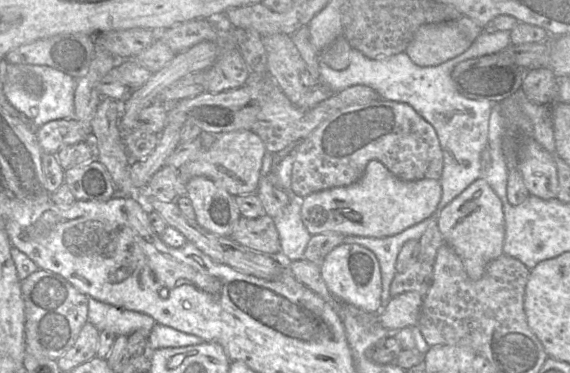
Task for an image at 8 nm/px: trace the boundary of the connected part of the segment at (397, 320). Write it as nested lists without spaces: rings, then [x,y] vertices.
[[[415,291],[392,297],[386,307],[378,313],[380,323],[390,332],[418,326],[423,297]]]

